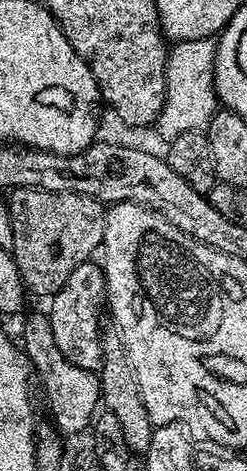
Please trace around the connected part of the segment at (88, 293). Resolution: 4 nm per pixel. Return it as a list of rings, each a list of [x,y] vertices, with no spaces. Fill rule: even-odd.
[[[95,261],[77,265],[77,269],[69,273],[69,281],[61,285],[58,293],[49,299],[49,318],[57,348],[73,365],[93,372],[98,372],[103,363],[103,337],[99,318],[105,315],[106,299],[107,279],[103,276],[102,266]]]

